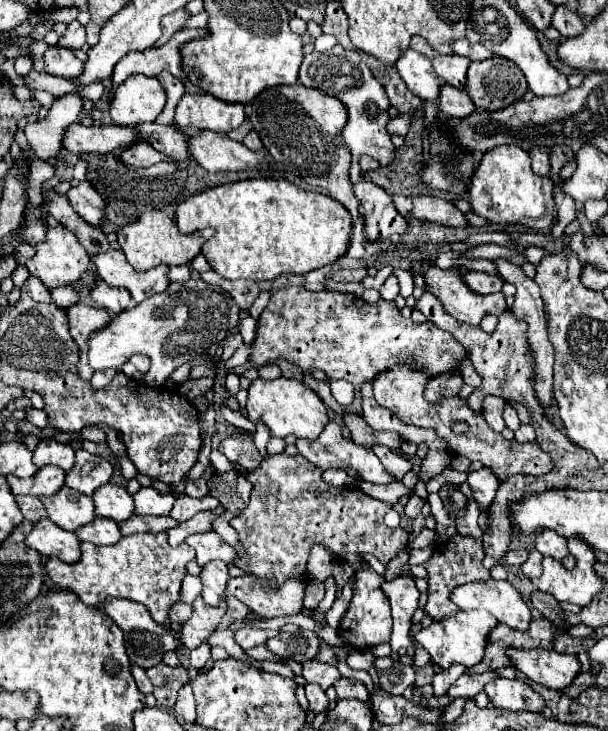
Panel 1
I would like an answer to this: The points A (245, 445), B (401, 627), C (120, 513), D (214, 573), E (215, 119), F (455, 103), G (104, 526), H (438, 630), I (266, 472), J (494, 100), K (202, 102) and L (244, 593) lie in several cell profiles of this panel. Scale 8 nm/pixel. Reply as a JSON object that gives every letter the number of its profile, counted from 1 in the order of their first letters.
{"A":1,"B":2,"C":3,"D":4,"E":5,"F":6,"G":7,"H":8,"I":9,"J":10,"K":5,"L":11}

